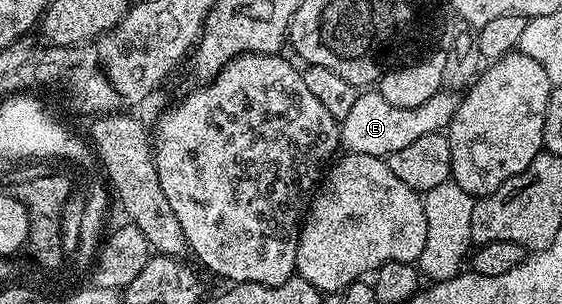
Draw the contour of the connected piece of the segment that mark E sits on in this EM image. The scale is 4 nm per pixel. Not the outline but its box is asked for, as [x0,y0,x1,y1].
[340,89,461,159]

